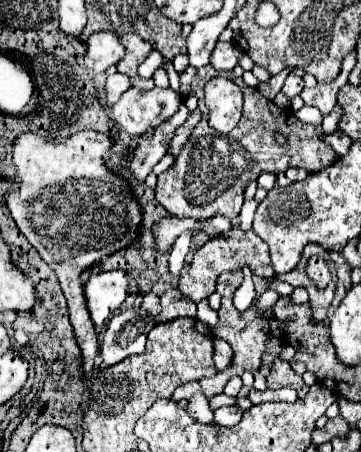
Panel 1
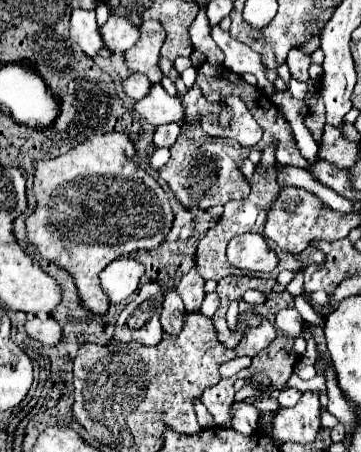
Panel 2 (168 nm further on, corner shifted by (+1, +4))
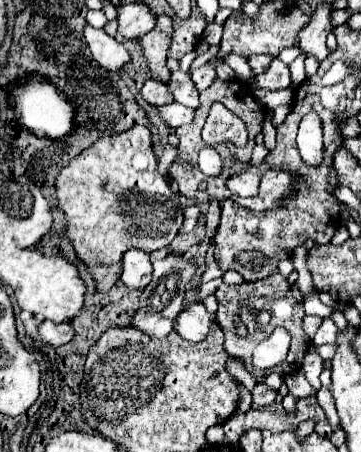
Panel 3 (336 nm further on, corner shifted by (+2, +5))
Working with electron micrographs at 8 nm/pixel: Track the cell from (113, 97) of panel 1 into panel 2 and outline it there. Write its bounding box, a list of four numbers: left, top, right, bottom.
[122,73,150,99]

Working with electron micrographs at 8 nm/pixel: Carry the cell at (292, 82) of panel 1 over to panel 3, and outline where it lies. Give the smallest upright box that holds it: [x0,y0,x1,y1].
[299,2,333,60]

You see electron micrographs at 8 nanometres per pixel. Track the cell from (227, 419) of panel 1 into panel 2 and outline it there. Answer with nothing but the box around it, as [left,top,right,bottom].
[230,401,258,435]

